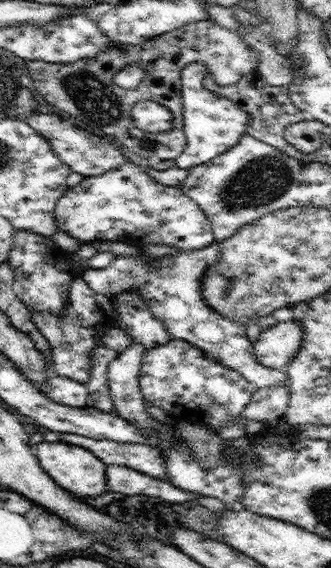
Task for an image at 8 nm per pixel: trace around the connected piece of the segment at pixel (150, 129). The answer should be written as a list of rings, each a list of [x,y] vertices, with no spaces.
[[[137,101],[132,106],[131,112],[136,128],[149,135],[172,130],[172,112],[157,101]]]

